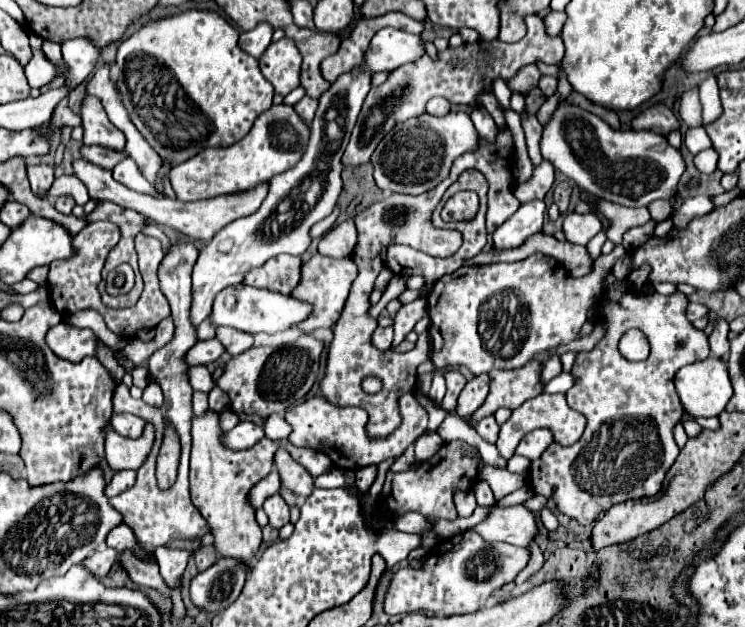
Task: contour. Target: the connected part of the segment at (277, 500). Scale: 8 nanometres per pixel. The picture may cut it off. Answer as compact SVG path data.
M279 493L271 495L265 505L263 505L265 513L269 515L269 525L275 529L281 529L285 523L289 523L289 505L283 501L283 497Z

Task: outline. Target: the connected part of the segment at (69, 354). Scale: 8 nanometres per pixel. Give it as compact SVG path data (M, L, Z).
M65 323L51 327L45 341L57 357L67 359L71 363L77 363L87 355L95 355L97 345L97 337L93 335L91 329L77 329Z

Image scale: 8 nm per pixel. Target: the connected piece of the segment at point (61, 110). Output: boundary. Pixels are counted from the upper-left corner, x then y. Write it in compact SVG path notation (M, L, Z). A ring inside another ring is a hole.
M67 97L55 107L55 113L53 113L51 121L49 121L49 129L53 131L53 129L57 129L59 125L69 125L69 127L79 127L79 125L81 125L81 117L69 111L69 107L67 107Z

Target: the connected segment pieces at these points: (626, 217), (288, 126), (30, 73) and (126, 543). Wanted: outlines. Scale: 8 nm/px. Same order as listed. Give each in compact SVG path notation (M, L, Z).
M603 201L599 209L609 219L609 227L607 227L605 235L613 245L621 245L623 233L627 229L645 225L651 219L647 207L633 209L633 207L623 207L623 205L617 205L617 203L611 203L611 201Z
M283 103L271 105L255 119L251 131L241 141L231 147L201 151L199 155L173 167L169 181L179 201L199 201L249 191L267 183L273 175L293 167L293 163L297 163L297 159L305 153L305 143L309 143L309 125L295 113L295 109Z
M29 31L29 37L31 37L31 47L33 47L33 59L25 67L27 81L29 81L31 89L45 87L45 85L49 85L55 79L55 67L47 61L45 53L41 51L43 39L39 35L33 35L33 31Z
M125 523L113 527L113 529L109 531L109 535L107 535L107 545L113 547L113 549L117 549L119 553L125 551L125 547L127 547L127 549L129 549L129 547L135 549L135 547L137 547L135 543L137 543L137 541L135 541L135 535L133 535L133 531L131 531L129 527L125 527Z

